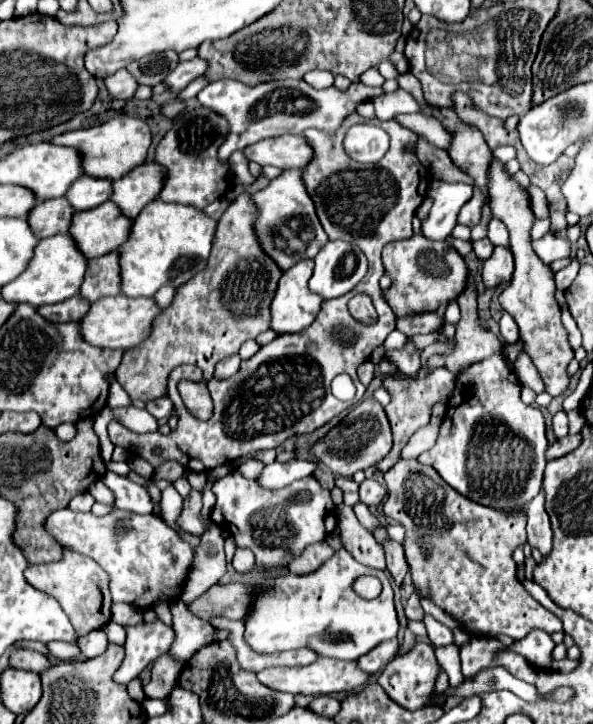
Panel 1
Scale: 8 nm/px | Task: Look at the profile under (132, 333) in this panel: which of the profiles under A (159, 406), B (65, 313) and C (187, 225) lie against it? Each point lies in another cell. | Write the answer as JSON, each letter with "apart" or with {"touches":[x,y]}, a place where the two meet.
{"A":"apart","B":{"touches":[87,312]},"C":{"touches":[137,296]}}

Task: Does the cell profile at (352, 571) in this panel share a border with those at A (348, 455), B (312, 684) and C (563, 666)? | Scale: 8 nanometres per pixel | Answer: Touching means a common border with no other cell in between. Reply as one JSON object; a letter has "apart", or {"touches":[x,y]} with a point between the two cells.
{"A":"apart","B":{"touches":[337,659]},"C":"apart"}

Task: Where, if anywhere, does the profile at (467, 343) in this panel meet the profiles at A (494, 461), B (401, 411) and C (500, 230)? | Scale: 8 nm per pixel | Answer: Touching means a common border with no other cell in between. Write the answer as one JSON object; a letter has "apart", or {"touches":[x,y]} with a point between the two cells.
{"A":{"touches":[479,361]},"B":{"touches":[450,371]},"C":"apart"}

